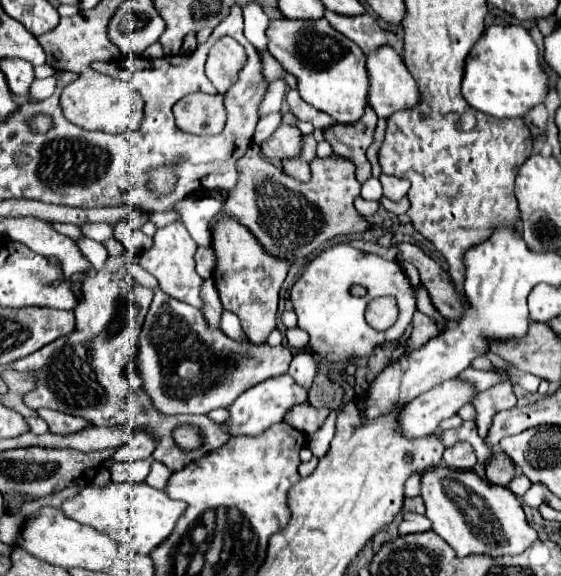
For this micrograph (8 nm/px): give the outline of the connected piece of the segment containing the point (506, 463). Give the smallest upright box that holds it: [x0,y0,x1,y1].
[485,452,517,486]

